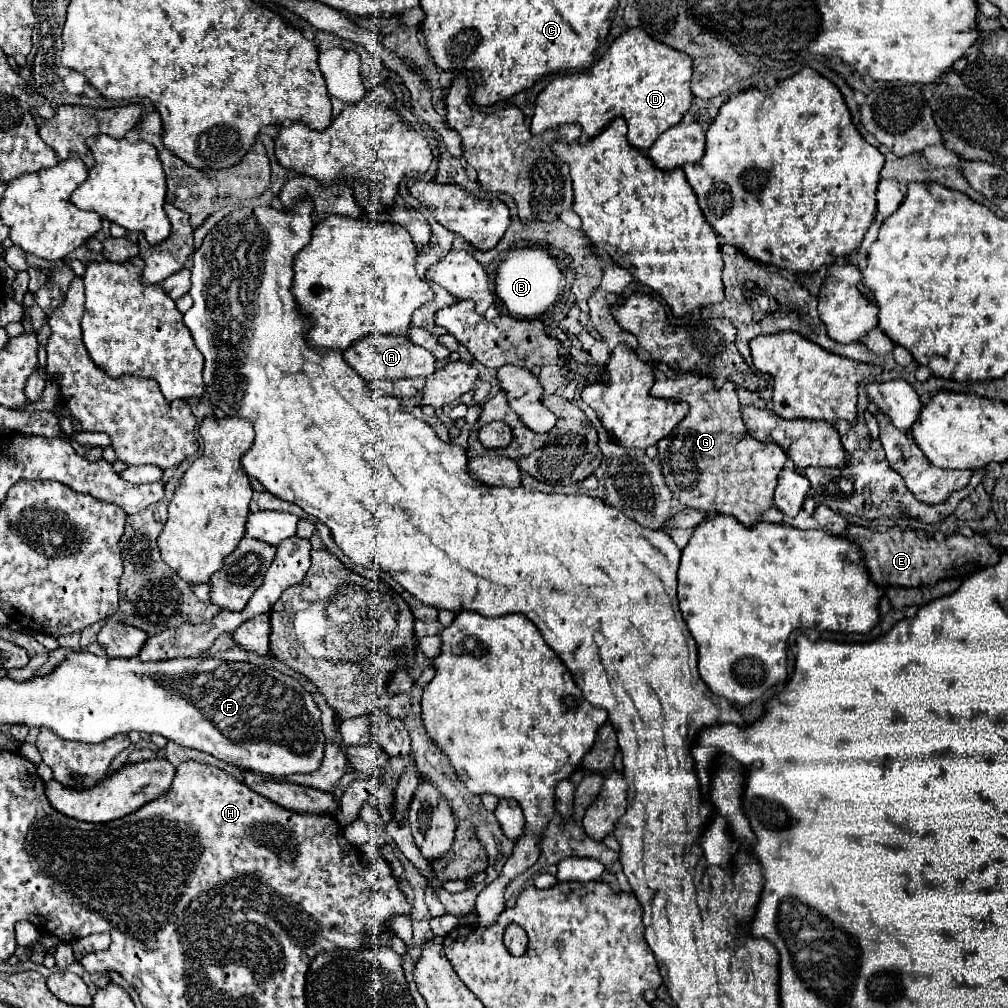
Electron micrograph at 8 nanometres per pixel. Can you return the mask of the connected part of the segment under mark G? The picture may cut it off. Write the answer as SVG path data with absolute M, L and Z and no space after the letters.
M657 362L655 384L651 392L653 396L659 396L659 398L665 396L665 398L675 398L675 400L685 400L691 406L689 414L677 424L677 428L667 438L657 442L663 478L669 490L673 492L673 496L677 496L685 508L703 510L703 512L709 512L709 516L729 514L729 516L735 516L743 526L753 526L765 510L773 508L777 476L787 462L787 454L781 446L759 442L747 432L741 420L741 406L737 400L735 384L725 382L721 388L717 388L713 378L701 372L681 372L681 370L669 368L663 362Z

